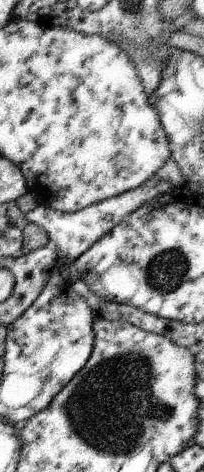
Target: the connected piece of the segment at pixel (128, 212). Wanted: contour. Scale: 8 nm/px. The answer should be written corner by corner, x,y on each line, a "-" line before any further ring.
155,177
145,181
140,187
89,205
74,213
62,213
51,207
47,208
39,204
36,209
24,214
24,217
29,223
40,224
47,231
50,240
56,244
61,258
69,260
70,263
78,256
83,255
93,244
103,239
113,229
117,228
122,221
131,217
136,211
139,211
145,203
171,190
184,187
172,187
171,183
167,180

